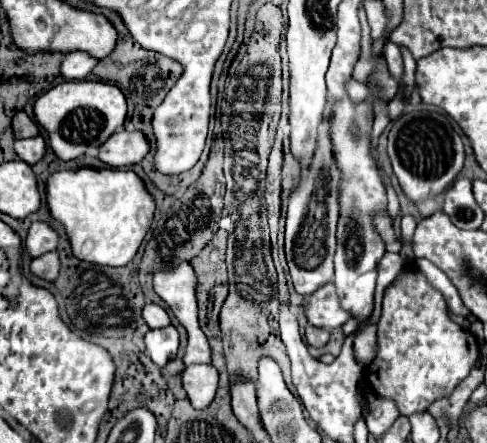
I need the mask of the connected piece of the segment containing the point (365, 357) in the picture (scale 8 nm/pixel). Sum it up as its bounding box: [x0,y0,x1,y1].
[354,326,376,366]

